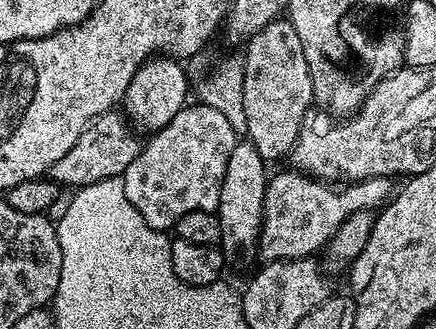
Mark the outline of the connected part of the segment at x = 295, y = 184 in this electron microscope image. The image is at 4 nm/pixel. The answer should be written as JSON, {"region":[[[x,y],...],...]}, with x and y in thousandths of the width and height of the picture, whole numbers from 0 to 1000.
{"region":[[[670,511],[615,544],[603,596],[599,717],[594,763],[608,796],[647,796],[670,784],[706,784],[725,760],[743,763],[768,705],[805,657],[826,638],[862,641],[894,599],[894,544],[844,541],[830,553],[757,559]]]}

